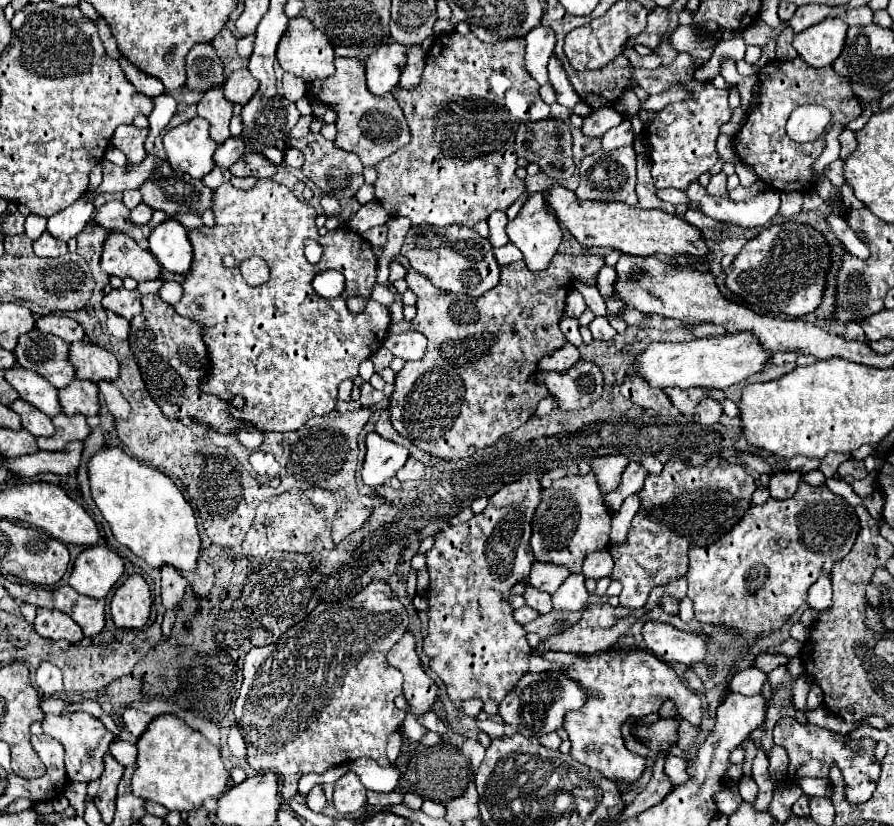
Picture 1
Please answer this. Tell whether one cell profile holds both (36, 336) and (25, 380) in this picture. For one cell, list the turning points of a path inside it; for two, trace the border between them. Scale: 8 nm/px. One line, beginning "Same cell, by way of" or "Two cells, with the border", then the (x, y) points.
Two cells, with the border (17, 366), (42, 375), (58, 390)

